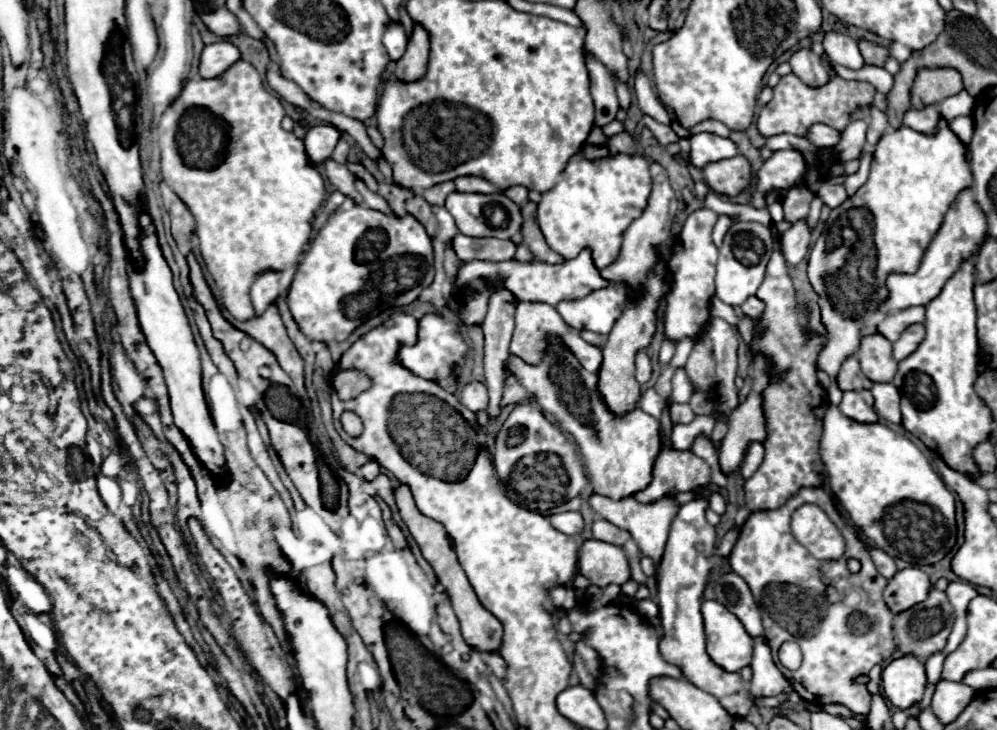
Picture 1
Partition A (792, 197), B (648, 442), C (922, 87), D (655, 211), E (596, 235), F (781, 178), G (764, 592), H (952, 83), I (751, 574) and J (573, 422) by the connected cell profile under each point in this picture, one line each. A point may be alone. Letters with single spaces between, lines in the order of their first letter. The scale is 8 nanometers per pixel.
A
B J
C H
D
E
F
G I

